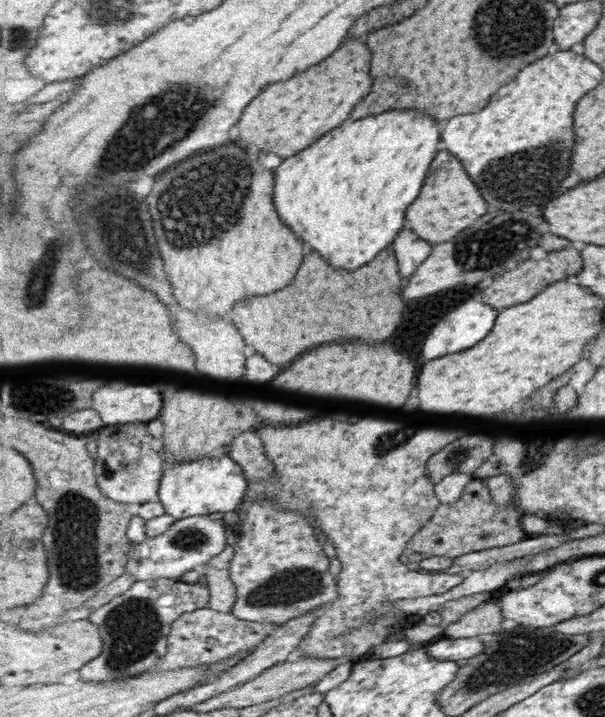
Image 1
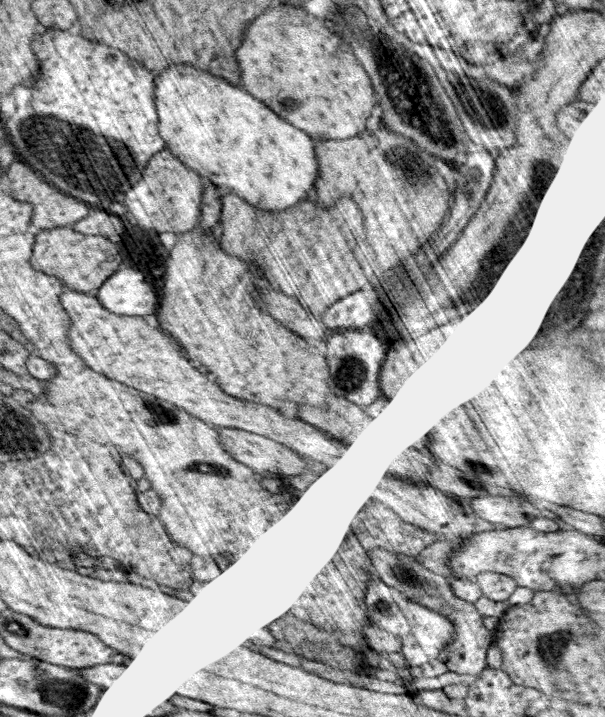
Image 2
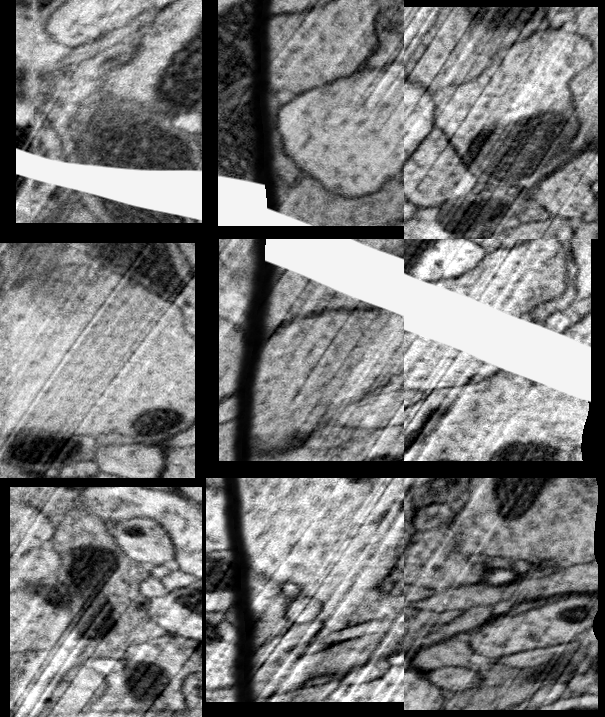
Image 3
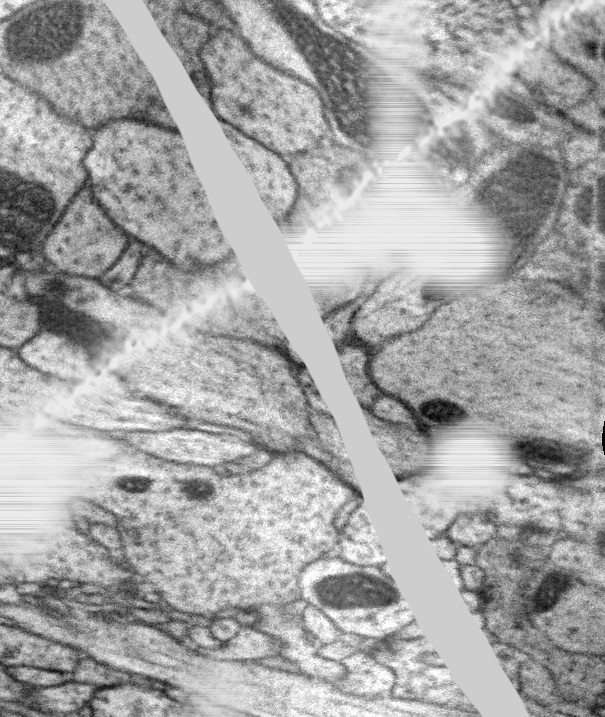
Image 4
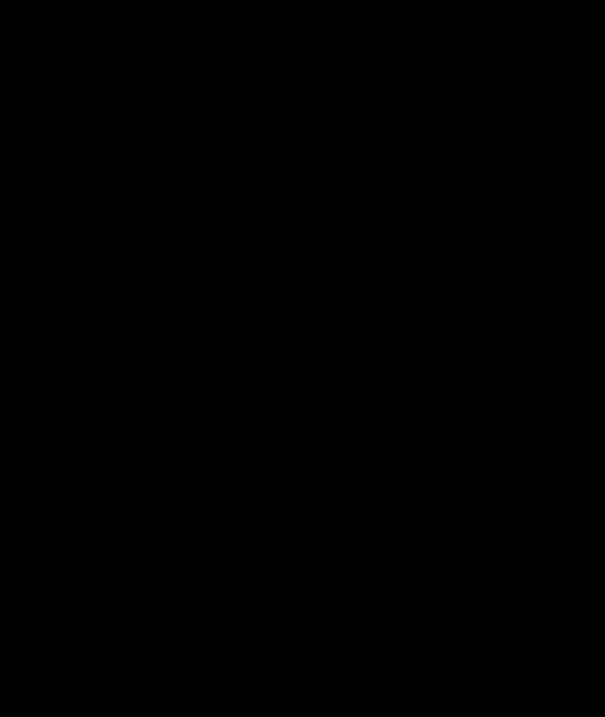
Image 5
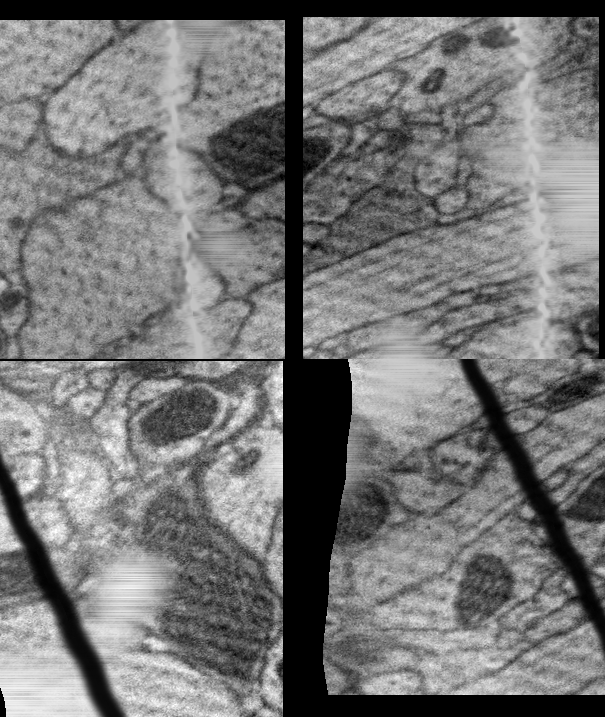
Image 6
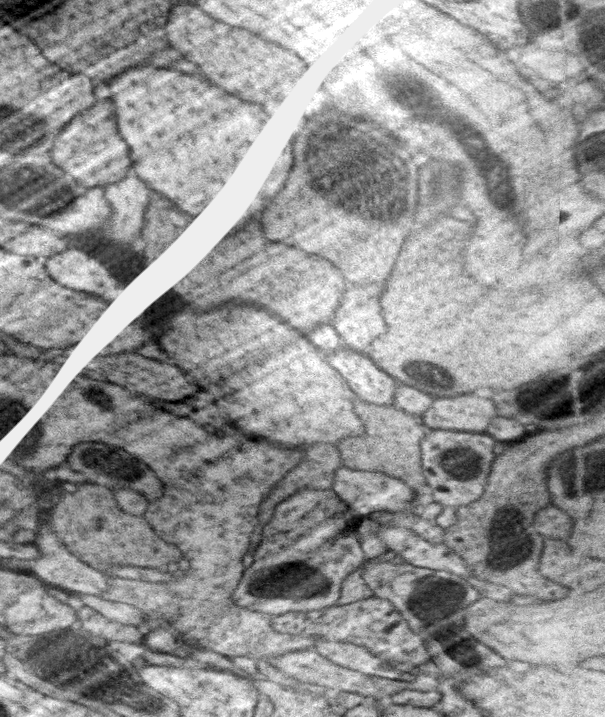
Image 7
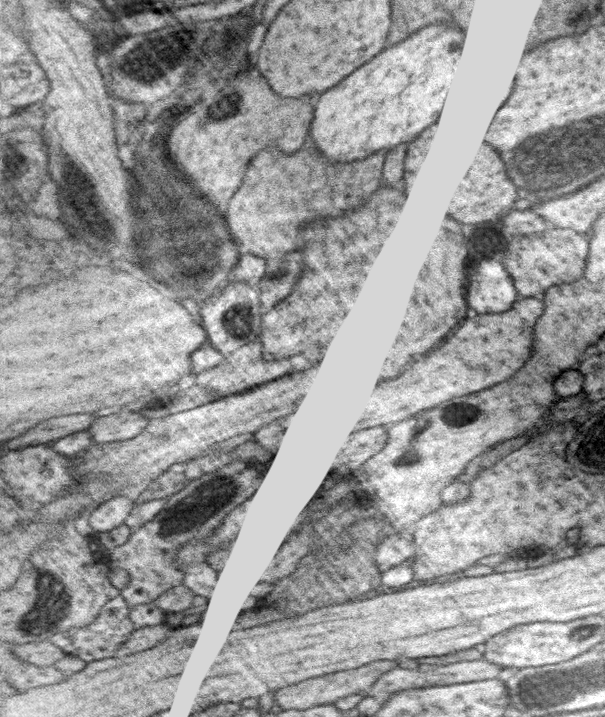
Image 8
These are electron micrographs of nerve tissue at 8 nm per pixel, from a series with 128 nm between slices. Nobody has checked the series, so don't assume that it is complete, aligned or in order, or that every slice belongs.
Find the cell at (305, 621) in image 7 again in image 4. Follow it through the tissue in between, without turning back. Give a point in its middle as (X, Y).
(363, 676)

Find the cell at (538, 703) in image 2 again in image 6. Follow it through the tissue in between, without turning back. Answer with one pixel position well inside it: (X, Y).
(550, 598)

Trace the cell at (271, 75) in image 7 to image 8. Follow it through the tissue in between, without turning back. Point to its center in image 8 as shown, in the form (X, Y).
(338, 22)

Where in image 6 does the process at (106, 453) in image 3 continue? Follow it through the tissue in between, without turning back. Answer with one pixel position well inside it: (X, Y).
(522, 421)

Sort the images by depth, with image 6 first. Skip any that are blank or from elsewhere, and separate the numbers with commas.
6, 8, 2, 4, 3, 1, 7

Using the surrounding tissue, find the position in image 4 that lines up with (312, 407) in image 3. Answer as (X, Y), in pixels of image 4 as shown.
(252, 431)

